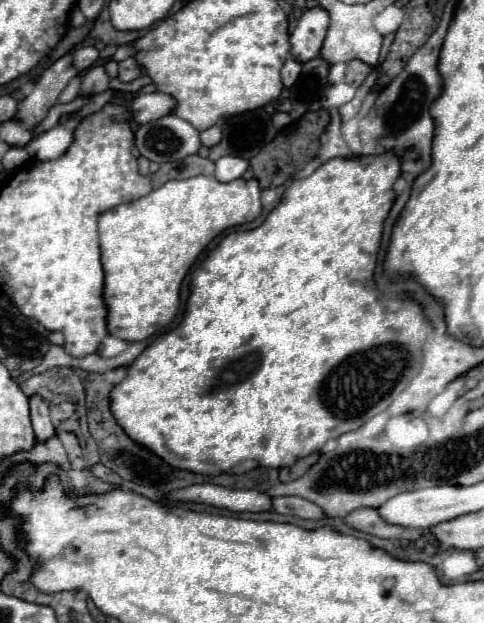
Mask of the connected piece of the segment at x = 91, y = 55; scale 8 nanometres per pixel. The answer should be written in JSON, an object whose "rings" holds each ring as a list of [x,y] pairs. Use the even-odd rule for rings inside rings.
{"rings":[[[79,46],[73,52],[73,68],[77,72],[85,70],[85,68],[89,68],[97,60],[97,56],[99,56],[99,50],[95,50],[95,46]],[[85,48],[89,48],[89,50],[85,50]]]}

